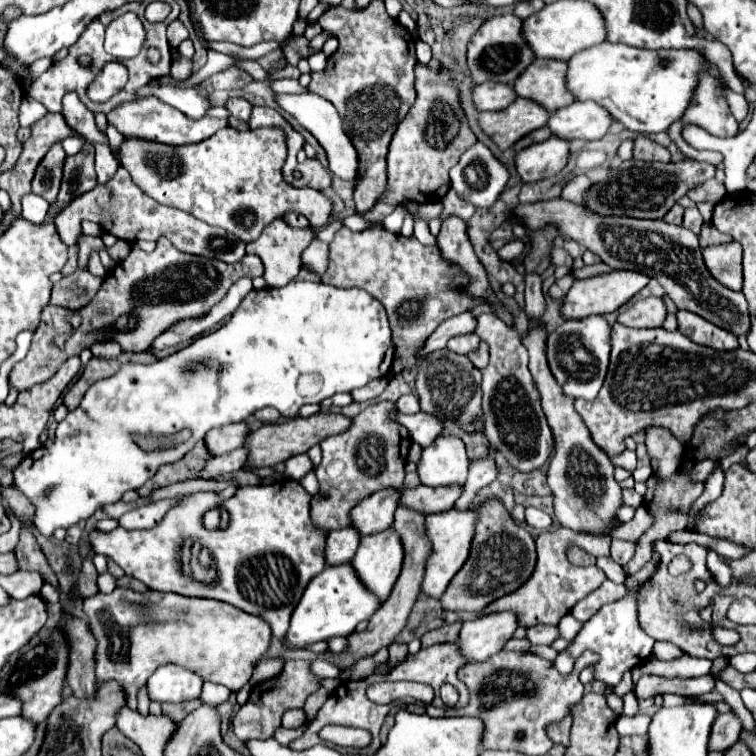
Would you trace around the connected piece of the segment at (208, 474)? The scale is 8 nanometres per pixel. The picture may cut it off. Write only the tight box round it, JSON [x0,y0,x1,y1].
[204,448,248,478]

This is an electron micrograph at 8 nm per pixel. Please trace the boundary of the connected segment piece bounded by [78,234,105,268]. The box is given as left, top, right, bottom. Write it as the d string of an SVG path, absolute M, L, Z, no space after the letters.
M82 234L78 248L80 248L78 266L84 268L84 266L88 266L90 254L92 254L92 252L100 252L100 250L104 250L105 245L104 242L102 242L102 238L92 238L92 236L84 236L84 234Z

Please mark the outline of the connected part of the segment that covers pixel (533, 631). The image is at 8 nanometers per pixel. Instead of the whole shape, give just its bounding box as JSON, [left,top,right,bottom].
[526,626,560,644]

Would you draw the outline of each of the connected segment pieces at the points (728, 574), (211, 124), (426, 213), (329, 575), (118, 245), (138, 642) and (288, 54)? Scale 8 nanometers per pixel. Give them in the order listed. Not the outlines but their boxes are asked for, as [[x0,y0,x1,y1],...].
[[708,549,732,586],[108,96,228,146],[420,202,442,222],[284,562,382,650],[107,240,130,261],[84,588,272,710],[284,36,320,66]]

